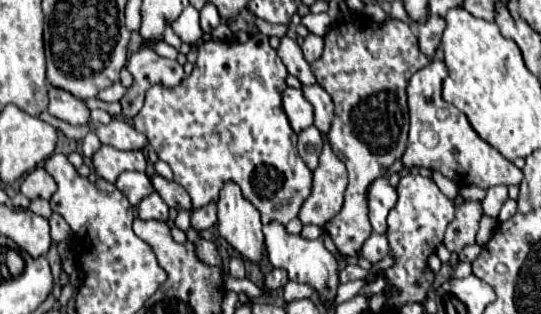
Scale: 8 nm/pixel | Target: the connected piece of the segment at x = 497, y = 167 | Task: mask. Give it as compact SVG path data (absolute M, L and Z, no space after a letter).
M434 59L410 77L410 135L402 155L404 167L428 167L432 171L440 171L444 177L462 187L476 185L480 189L490 189L494 185L518 185L522 181L522 171L514 167L512 161L502 157L492 145L482 141L462 111L442 99L442 81L446 77L446 65Z

